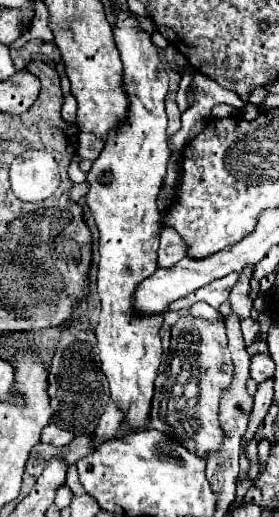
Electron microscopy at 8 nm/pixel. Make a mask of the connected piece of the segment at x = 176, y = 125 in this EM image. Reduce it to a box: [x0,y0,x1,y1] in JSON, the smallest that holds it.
[167,92,181,136]

